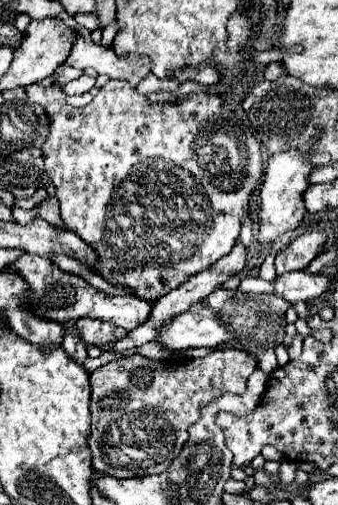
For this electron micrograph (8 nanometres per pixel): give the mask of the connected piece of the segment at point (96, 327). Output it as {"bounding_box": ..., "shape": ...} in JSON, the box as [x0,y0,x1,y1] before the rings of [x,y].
{"bounding_box":[74,319,128,347],"shape":[[[80,319],[74,323],[74,329],[78,331],[78,335],[86,345],[100,345],[100,347],[112,345],[114,341],[124,339],[128,335],[124,329],[96,319]]]}

